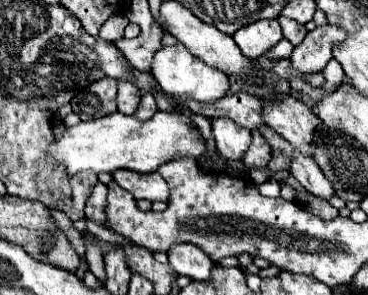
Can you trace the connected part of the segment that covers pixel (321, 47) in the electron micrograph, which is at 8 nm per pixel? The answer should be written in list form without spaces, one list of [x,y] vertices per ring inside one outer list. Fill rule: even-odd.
[[[324,24],[308,32],[304,42],[292,50],[292,56],[288,60],[292,68],[302,76],[320,72],[332,58],[334,42],[342,42],[342,30],[338,30],[336,26]]]

